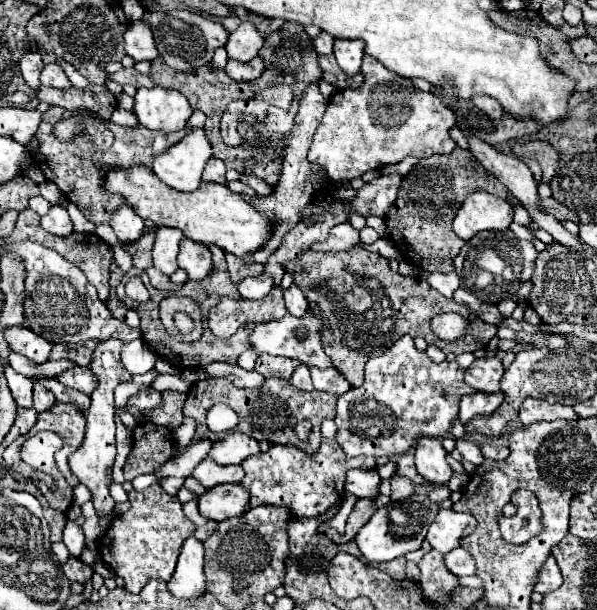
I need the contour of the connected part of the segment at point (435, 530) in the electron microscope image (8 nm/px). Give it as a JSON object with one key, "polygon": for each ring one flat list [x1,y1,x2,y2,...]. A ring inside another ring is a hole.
{"polygon":[[440,510,436,522,428,528,426,540,432,548,440,550,442,554,460,546,462,538,476,530,476,518,472,514,458,514,454,510]]}

